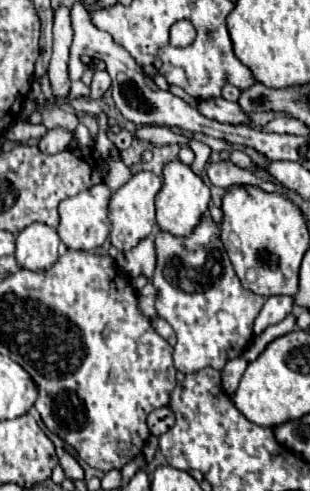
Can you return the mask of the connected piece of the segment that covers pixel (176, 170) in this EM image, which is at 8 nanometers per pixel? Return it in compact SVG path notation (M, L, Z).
M172 160L164 166L164 186L156 196L156 222L162 232L168 232L176 238L186 238L194 232L200 224L202 216L206 214L210 204L210 188L196 176L190 166L182 164L180 160Z

